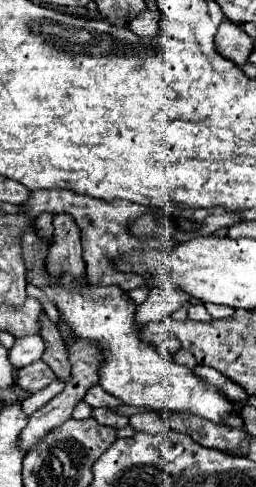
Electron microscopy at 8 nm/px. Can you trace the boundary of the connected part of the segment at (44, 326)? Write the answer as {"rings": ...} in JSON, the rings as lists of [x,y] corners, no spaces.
{"rings":[[[45,311],[41,313],[41,339],[45,341],[45,353],[43,353],[43,361],[55,371],[55,375],[63,381],[69,381],[71,377],[71,367],[69,367],[69,361],[67,361],[67,347],[65,343],[61,341],[61,335],[57,331],[57,327],[49,321],[49,317],[45,315]]]}

